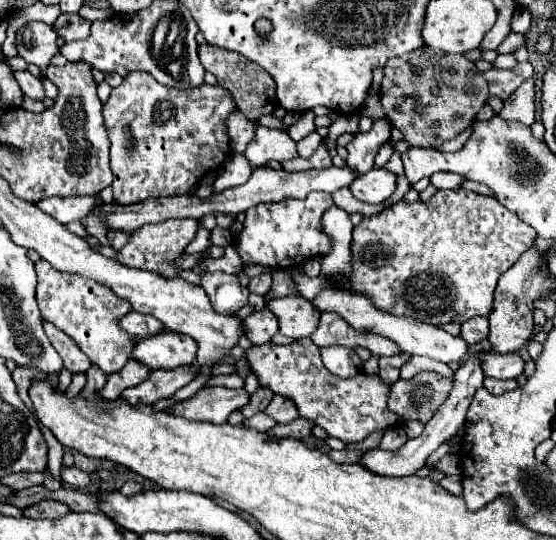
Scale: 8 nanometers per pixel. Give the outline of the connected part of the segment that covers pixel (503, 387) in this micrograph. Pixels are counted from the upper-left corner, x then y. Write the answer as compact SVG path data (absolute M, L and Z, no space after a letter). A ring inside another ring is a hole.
M487 377L485 379L485 389L491 391L493 395L503 395L507 391L513 391L517 389L517 381L515 379L509 379L509 381L501 381L501 379L493 379L493 377Z

